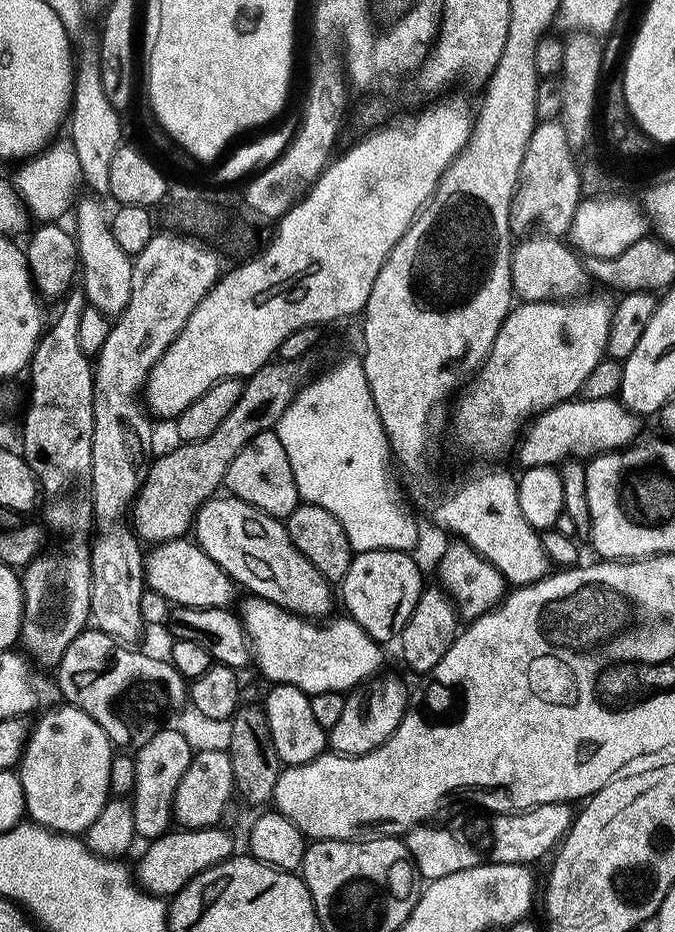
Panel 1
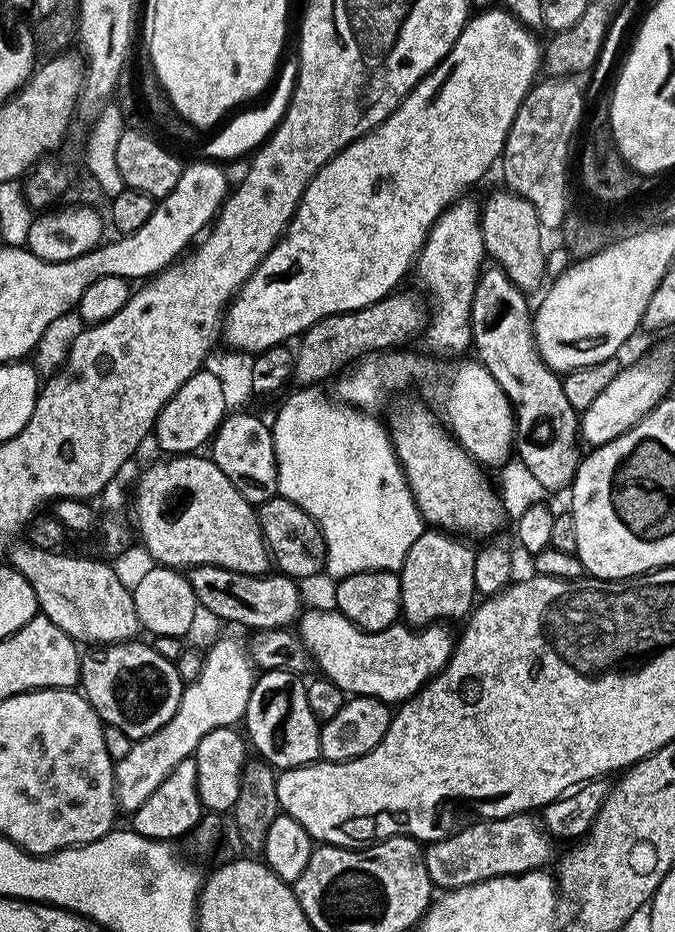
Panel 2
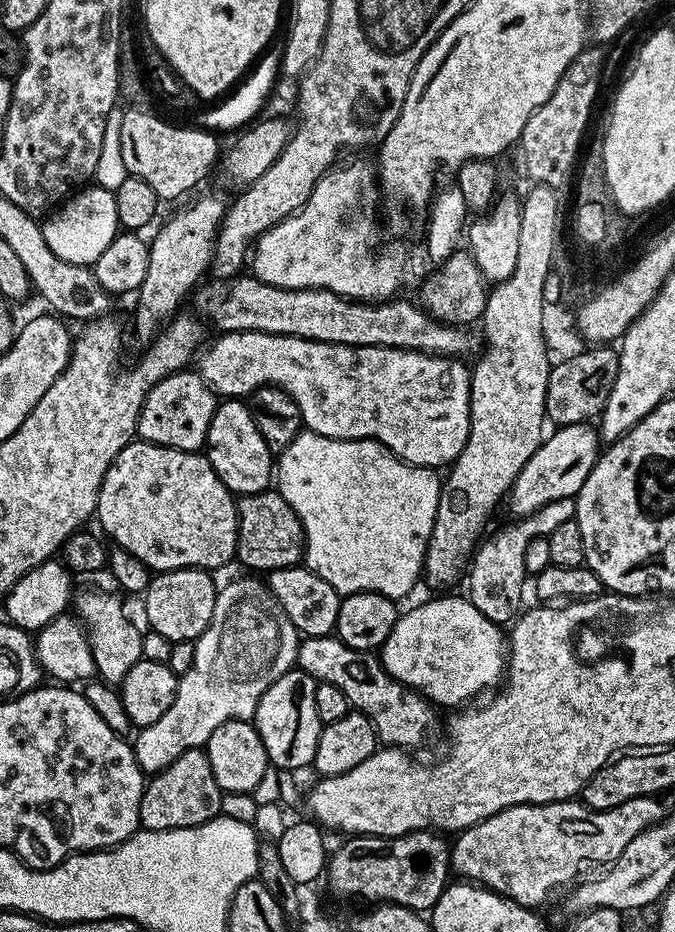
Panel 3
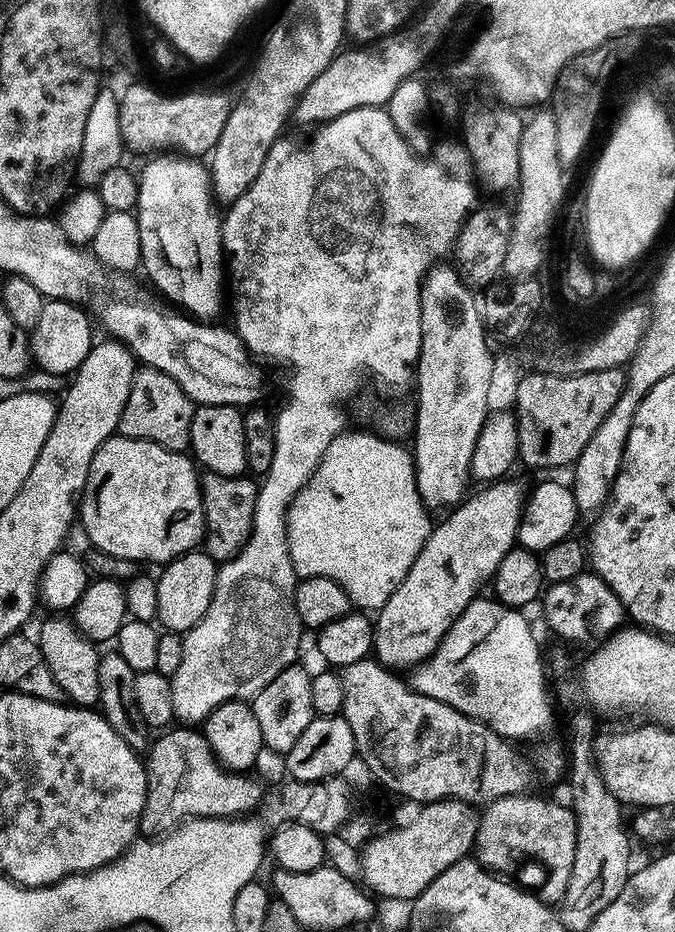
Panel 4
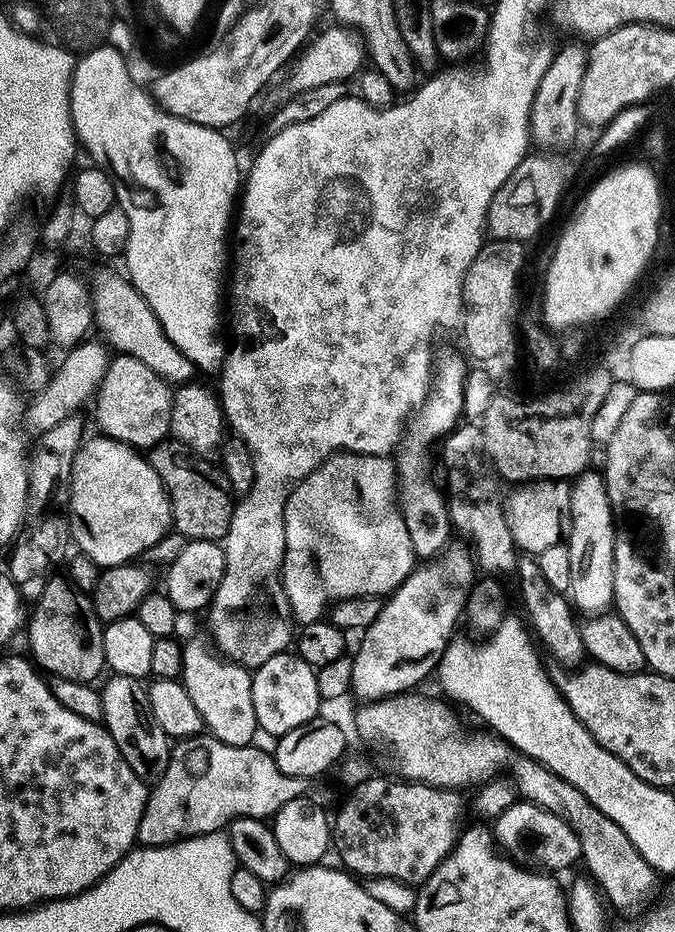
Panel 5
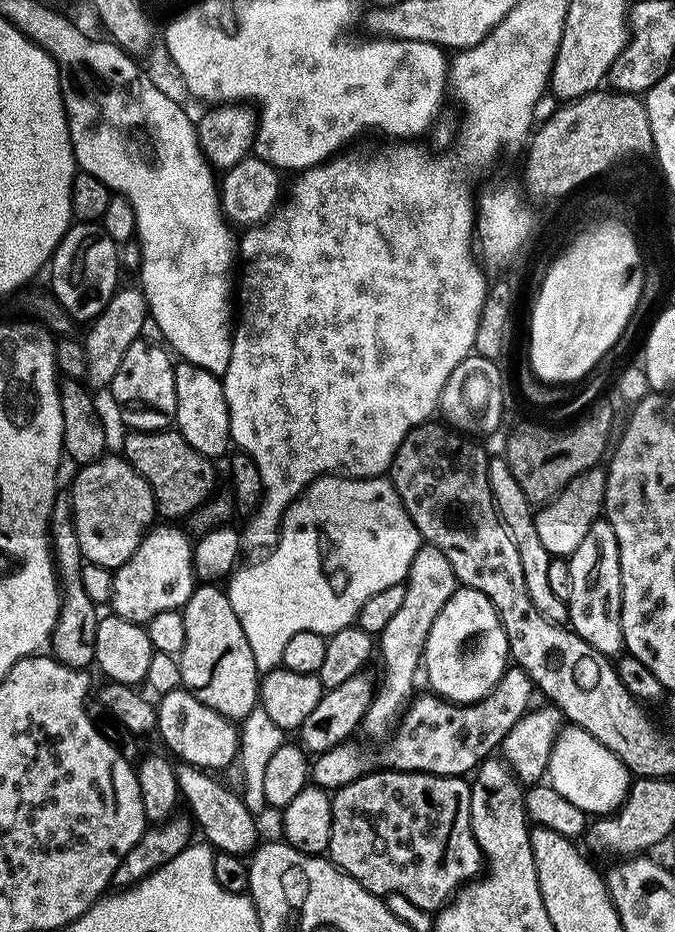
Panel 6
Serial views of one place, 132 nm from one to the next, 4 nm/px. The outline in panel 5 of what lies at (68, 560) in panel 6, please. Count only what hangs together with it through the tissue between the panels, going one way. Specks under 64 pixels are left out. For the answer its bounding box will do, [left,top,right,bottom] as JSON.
[26,577,105,683]

